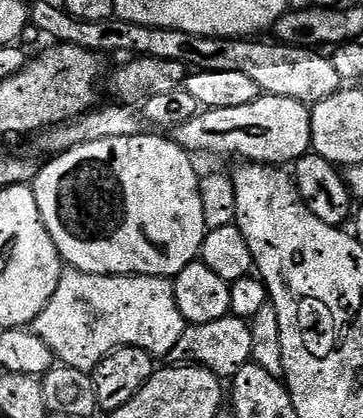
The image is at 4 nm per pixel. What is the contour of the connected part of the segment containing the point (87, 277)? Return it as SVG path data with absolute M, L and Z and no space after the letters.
M65 270L58 281L58 289L54 289L54 297L50 297L50 301L46 305L46 309L42 309L42 313L34 322L30 324L30 331L37 335L45 342L47 350L57 355L61 359L59 361L65 368L85 371L91 373L95 371L97 365L106 358L111 351L117 351L119 347L137 347L153 357L166 357L174 349L174 345L178 345L178 337L182 337L186 322L183 315L179 313L178 305L175 303L175 289L173 280L163 275L91 275L90 273L82 273L81 271Z

